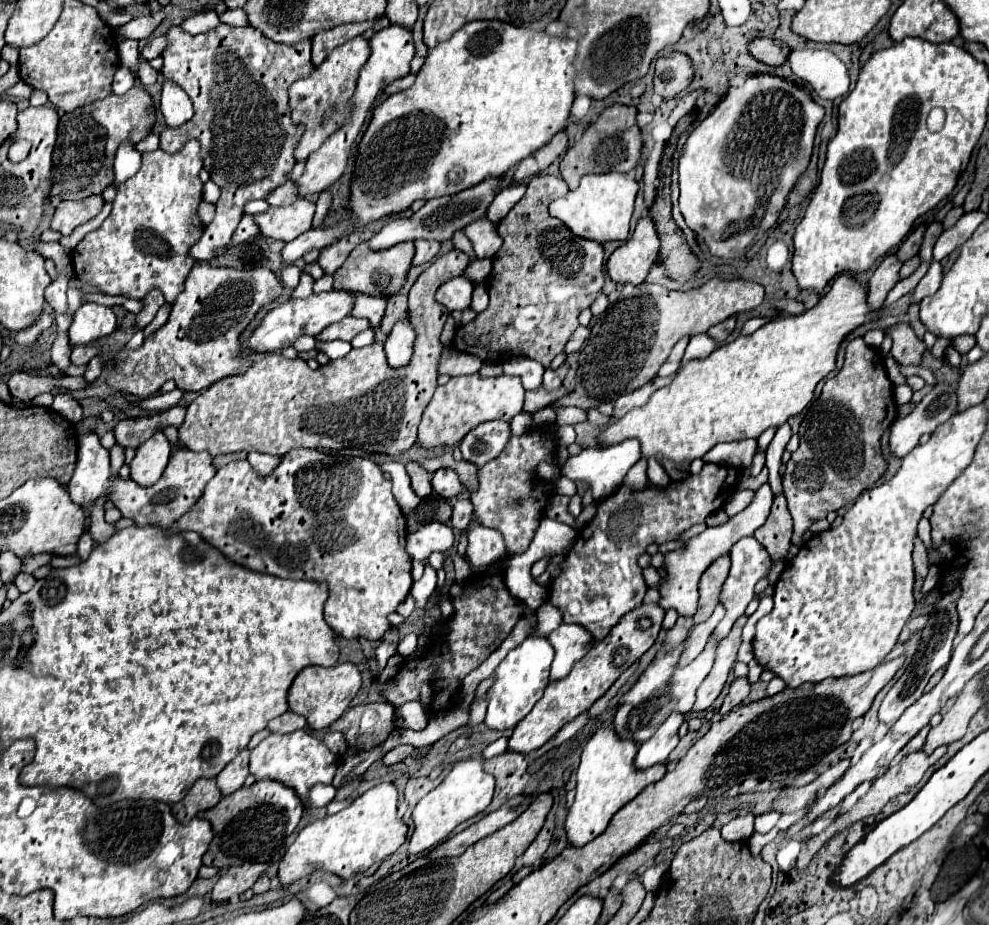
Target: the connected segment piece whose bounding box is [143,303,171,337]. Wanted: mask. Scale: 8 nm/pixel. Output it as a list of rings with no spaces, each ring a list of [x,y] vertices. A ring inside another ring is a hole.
[[[165,303],[163,307],[161,307],[161,311],[155,315],[155,319],[143,329],[143,333],[145,333],[145,337],[149,337],[151,333],[155,333],[155,331],[159,331],[163,325],[165,325],[165,321],[169,319],[169,313],[171,313],[171,305],[169,303]]]

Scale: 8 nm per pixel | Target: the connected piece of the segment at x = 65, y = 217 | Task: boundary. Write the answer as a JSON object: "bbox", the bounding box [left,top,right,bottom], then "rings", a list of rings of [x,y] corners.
{"bbox":[51,195,103,235],"rings":[[[91,195],[81,201],[61,201],[55,209],[51,229],[61,231],[61,235],[69,235],[75,227],[95,217],[101,211],[101,207],[103,207],[101,195]]]}

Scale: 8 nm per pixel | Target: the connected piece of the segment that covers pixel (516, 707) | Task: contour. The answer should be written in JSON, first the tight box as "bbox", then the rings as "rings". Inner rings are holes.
{"bbox":[485,637,553,729],"rings":[[[527,637],[521,645],[511,649],[507,657],[493,671],[495,681],[487,689],[487,717],[485,725],[489,729],[513,729],[541,699],[549,683],[549,667],[553,661],[553,647],[547,643],[547,637]]]}

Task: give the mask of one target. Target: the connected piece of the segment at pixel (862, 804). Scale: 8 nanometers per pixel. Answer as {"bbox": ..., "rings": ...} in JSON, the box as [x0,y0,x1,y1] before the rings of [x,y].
{"bbox":[797,747,947,873],"rings":[[[939,747],[933,755],[925,755],[923,751],[917,751],[917,753],[911,753],[911,755],[907,755],[907,757],[901,757],[899,759],[899,763],[895,763],[895,765],[891,765],[891,771],[887,771],[887,775],[883,775],[883,779],[877,779],[873,785],[871,785],[871,789],[867,791],[867,795],[865,797],[861,797],[847,813],[843,813],[843,815],[839,815],[827,829],[823,829],[819,835],[815,835],[815,837],[811,837],[805,845],[803,845],[803,849],[801,849],[801,855],[799,855],[799,859],[797,859],[797,871],[799,873],[805,873],[807,871],[807,865],[809,865],[809,861],[813,859],[813,855],[833,837],[833,835],[837,835],[837,833],[841,833],[843,829],[847,829],[849,825],[853,825],[853,823],[857,823],[857,821],[861,821],[863,817],[869,817],[869,815],[877,815],[877,813],[881,813],[881,809],[885,807],[885,803],[889,803],[893,797],[897,797],[897,795],[901,795],[901,793],[907,793],[909,789],[913,789],[919,781],[921,781],[921,777],[923,777],[923,773],[943,755],[947,751],[947,747]]]}

